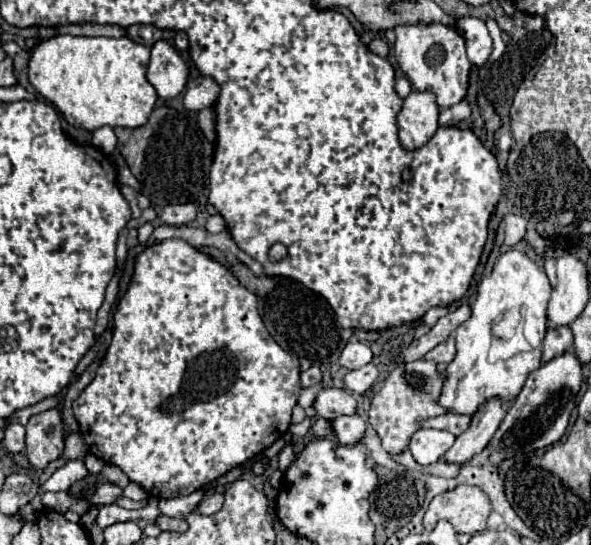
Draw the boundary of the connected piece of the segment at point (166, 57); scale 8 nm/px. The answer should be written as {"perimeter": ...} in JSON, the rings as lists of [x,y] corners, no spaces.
{"perimeter":[[[158,41],[152,47],[152,57],[146,73],[150,85],[160,99],[172,99],[184,91],[188,79],[188,67],[180,53],[166,41]]]}

